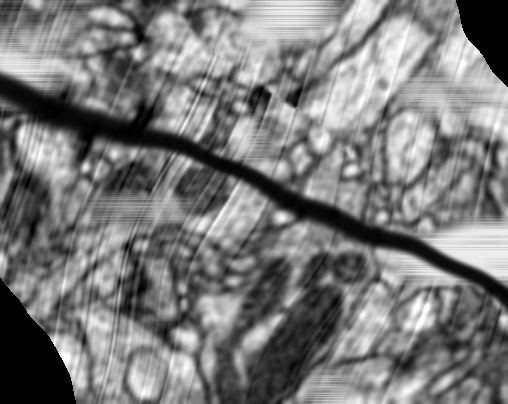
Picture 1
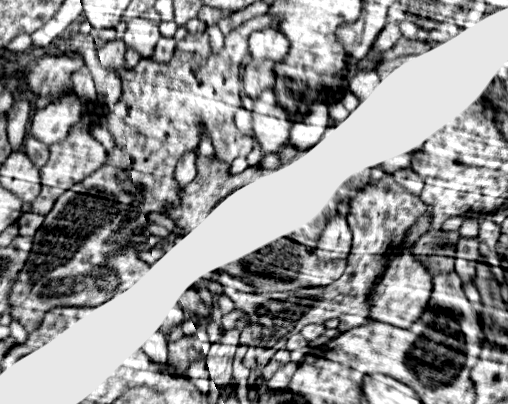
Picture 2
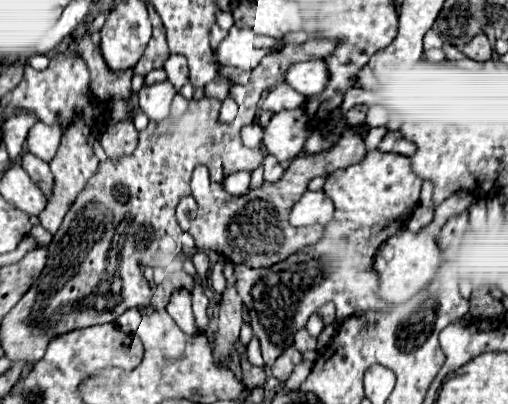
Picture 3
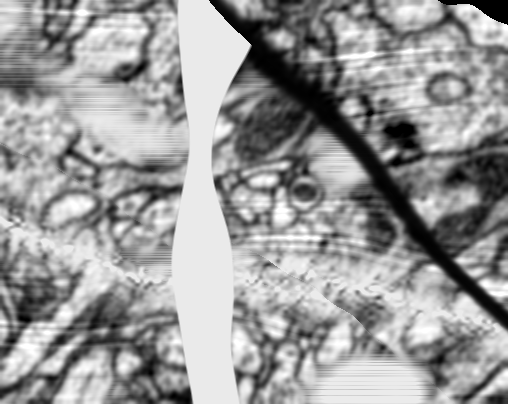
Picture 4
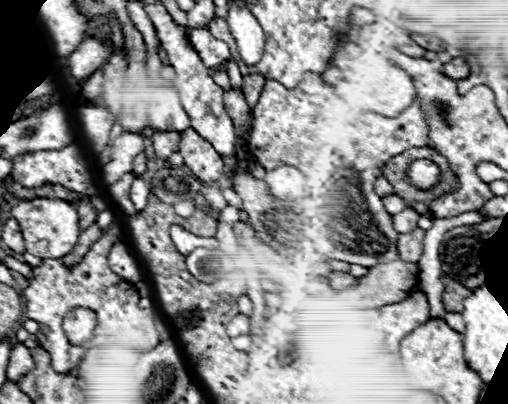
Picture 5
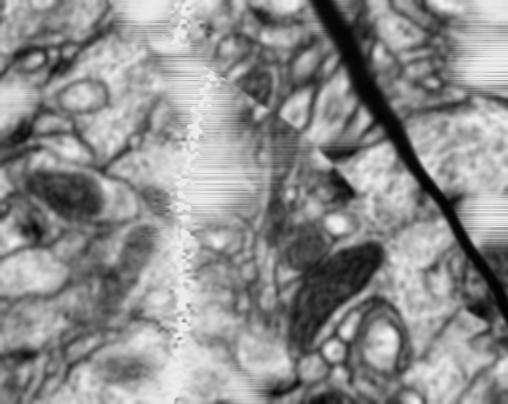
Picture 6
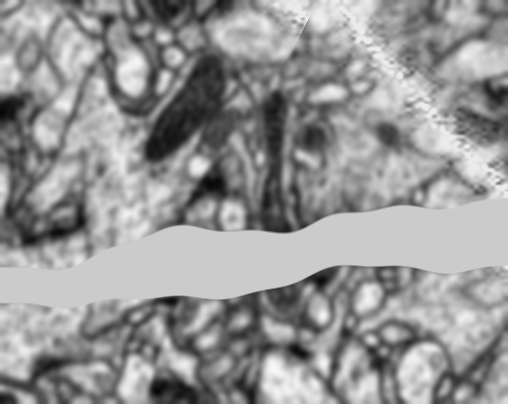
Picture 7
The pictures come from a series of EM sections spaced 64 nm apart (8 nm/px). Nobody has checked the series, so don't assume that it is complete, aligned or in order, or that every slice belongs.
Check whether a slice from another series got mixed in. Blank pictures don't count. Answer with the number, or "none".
none

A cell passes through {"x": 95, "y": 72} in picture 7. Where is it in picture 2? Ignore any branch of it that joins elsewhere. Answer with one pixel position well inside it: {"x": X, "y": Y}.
{"x": 380, "y": 222}

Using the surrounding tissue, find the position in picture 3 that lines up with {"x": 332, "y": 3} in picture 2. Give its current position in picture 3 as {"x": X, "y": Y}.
{"x": 368, "y": 33}

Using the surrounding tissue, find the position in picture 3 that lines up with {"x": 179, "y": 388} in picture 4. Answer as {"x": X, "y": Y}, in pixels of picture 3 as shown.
{"x": 244, "y": 10}

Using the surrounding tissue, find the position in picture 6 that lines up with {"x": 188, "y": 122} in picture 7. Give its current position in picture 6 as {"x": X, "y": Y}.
{"x": 337, "y": 269}

